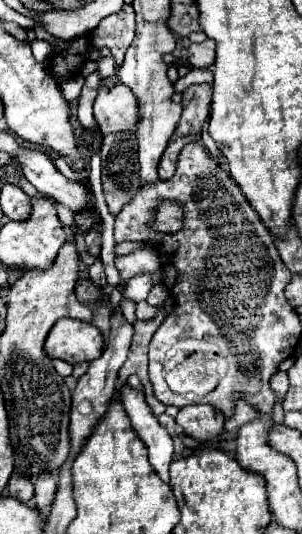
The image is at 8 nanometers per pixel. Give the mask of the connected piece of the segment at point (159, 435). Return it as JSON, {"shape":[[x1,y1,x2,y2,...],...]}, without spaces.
{"shape":[[126,384,120,388,120,398,122,404,126,408,126,414,130,416,132,428,138,432,138,436,142,438,142,442,148,446,148,456,150,456,150,464,156,470,156,474,168,482,170,474,170,462,174,458,174,446,172,446,172,438,168,436,168,432,158,424,156,416,150,412,144,394,142,392,134,392,132,388,128,388]]}

